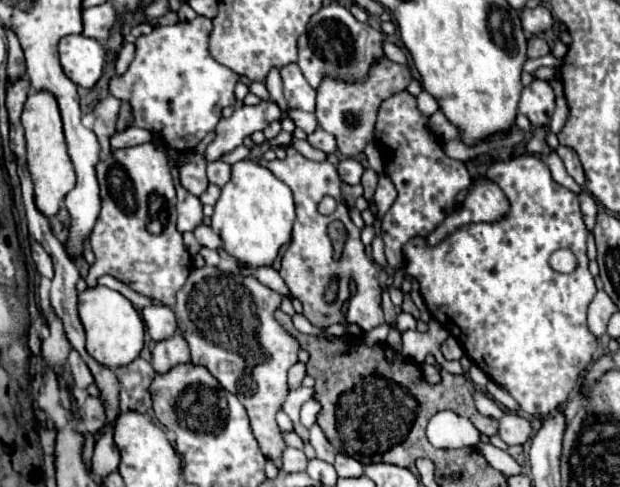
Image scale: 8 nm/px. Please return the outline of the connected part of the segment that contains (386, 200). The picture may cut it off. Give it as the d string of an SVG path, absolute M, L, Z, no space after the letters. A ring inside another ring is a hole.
M381 175L379 185L375 189L375 195L373 195L373 201L375 201L375 207L377 207L377 217L375 217L373 227L381 227L381 219L389 211L389 207L393 205L395 197L397 197L397 193L395 193L391 179L387 175Z

